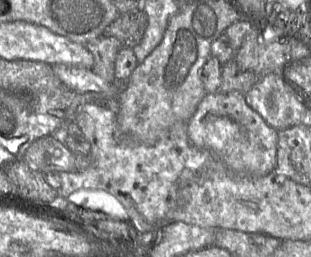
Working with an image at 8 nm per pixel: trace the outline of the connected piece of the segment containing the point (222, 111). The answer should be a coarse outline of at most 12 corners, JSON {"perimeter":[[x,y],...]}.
{"perimeter":[[239,91],[206,93],[193,145],[235,173],[275,169],[278,131]]}

